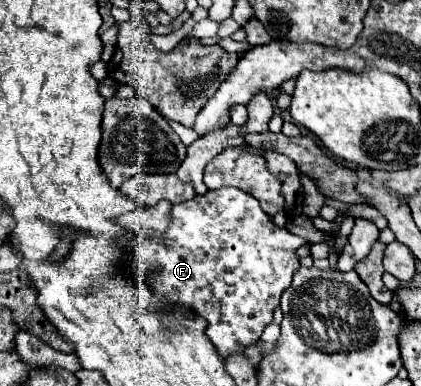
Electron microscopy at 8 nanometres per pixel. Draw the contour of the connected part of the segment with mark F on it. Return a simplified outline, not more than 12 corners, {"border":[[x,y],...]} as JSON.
{"border":[[221,187],[137,235],[123,271],[221,357],[273,321],[307,241]]}

